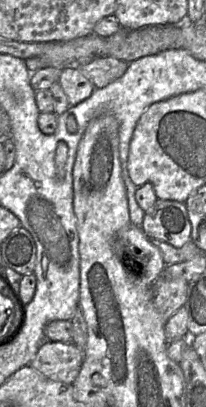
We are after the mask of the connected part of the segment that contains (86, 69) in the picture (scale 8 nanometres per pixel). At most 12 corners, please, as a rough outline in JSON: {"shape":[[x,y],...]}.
{"shape":[[95,56],[79,69],[95,88],[104,88],[127,71],[129,63]]}

